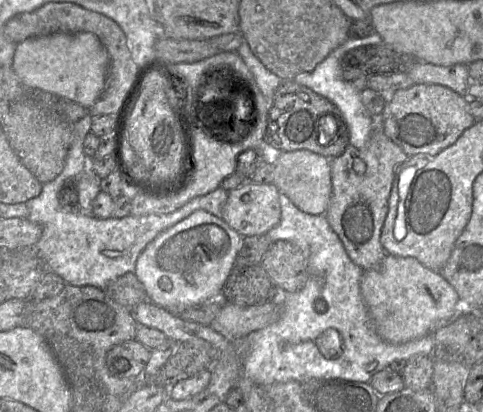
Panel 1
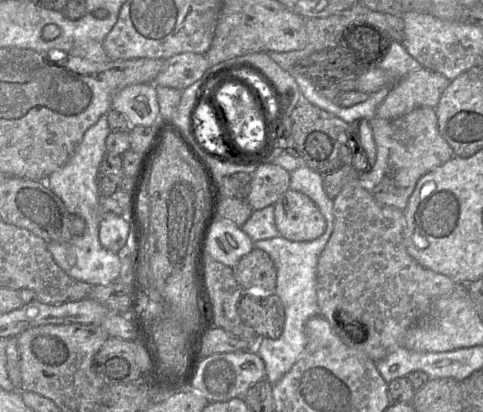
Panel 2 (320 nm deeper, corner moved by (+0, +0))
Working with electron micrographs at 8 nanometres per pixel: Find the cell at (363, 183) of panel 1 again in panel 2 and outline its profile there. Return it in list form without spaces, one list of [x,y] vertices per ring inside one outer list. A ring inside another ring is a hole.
[[[417,107],[391,120],[375,116],[369,123],[376,145],[376,162],[369,171],[358,174],[358,181],[378,202],[404,211],[418,180],[451,159],[453,149],[439,131],[434,108]]]

